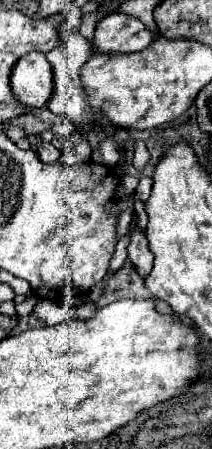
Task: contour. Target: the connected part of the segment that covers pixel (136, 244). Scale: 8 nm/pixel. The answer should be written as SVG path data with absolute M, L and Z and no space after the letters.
M139 224L131 226L127 252L129 252L129 260L135 264L137 272L139 272L141 276L149 276L149 272L151 272L151 268L153 268L153 254L151 254L151 250L149 250L149 242L147 242L145 230L141 230Z

